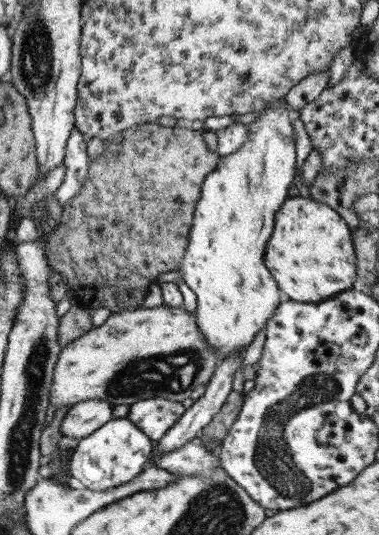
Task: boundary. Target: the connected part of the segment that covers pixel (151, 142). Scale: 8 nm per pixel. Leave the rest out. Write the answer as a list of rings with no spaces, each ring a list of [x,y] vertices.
[[[149,122],[146,124],[130,127],[125,131],[117,132],[116,135],[108,140],[102,141],[104,150],[100,156],[94,157],[88,161],[86,178],[80,187],[80,190],[73,196],[67,205],[61,206],[61,213],[57,223],[51,222],[49,229],[43,240],[43,253],[51,272],[56,272],[61,277],[61,282],[66,287],[67,294],[71,298],[71,303],[82,304],[92,311],[95,308],[107,308],[111,314],[124,309],[137,308],[140,306],[143,298],[149,291],[149,287],[156,280],[158,274],[168,272],[168,270],[176,270],[182,260],[187,245],[187,234],[191,227],[193,219],[193,210],[195,202],[198,200],[200,187],[205,176],[214,170],[220,156],[217,153],[210,152],[203,138],[200,138],[200,132],[196,130],[196,144],[192,140],[192,136],[187,129],[177,127],[162,127],[157,122]]]

